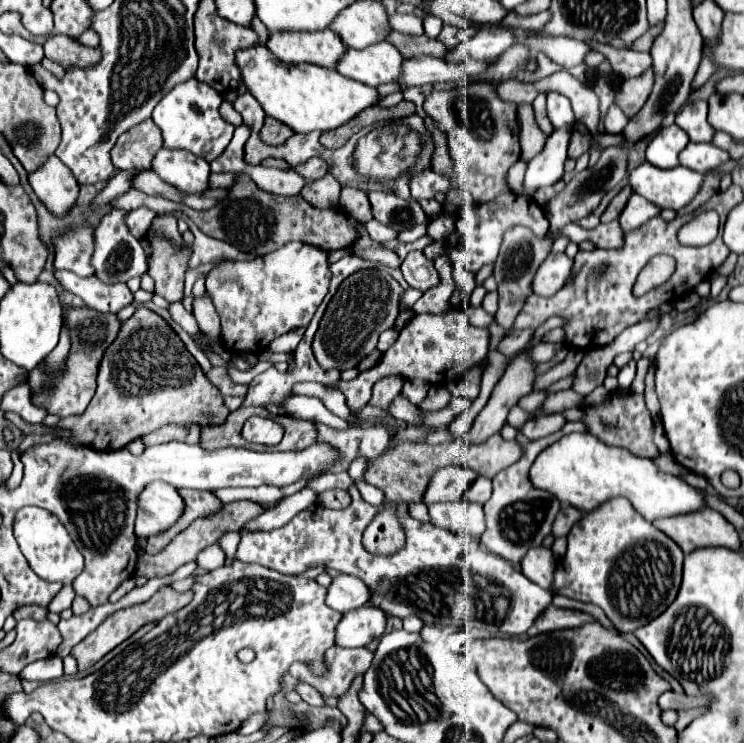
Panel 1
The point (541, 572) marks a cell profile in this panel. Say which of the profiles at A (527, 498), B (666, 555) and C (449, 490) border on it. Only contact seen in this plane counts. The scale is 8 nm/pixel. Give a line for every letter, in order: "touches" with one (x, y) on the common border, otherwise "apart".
A: touches (528, 551)
B: touches (553, 575)
C: apart

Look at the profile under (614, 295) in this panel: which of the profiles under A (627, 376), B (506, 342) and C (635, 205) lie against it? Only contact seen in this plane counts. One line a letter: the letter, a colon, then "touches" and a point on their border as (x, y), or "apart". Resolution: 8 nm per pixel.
A: apart
B: touches (523, 329)
C: touches (640, 224)

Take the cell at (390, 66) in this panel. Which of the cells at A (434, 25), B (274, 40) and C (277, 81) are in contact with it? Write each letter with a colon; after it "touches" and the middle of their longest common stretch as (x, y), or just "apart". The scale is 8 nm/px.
A: apart
B: touches (339, 57)
C: touches (353, 79)

